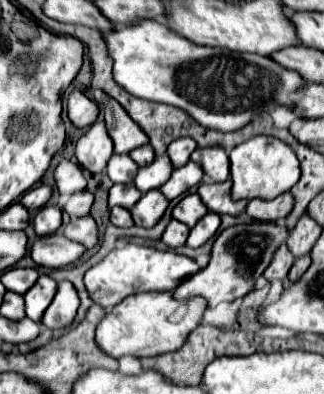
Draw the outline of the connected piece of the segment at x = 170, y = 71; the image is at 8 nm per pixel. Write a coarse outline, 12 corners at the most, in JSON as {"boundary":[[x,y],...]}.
{"boundary":[[144,19],[104,33],[130,95],[238,131],[304,77]]}

